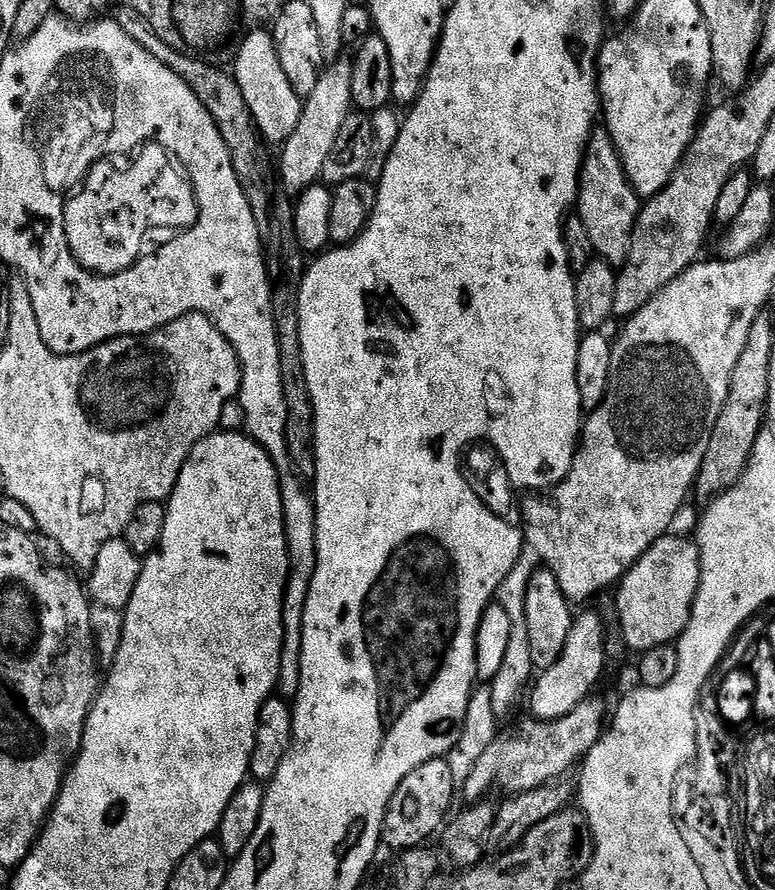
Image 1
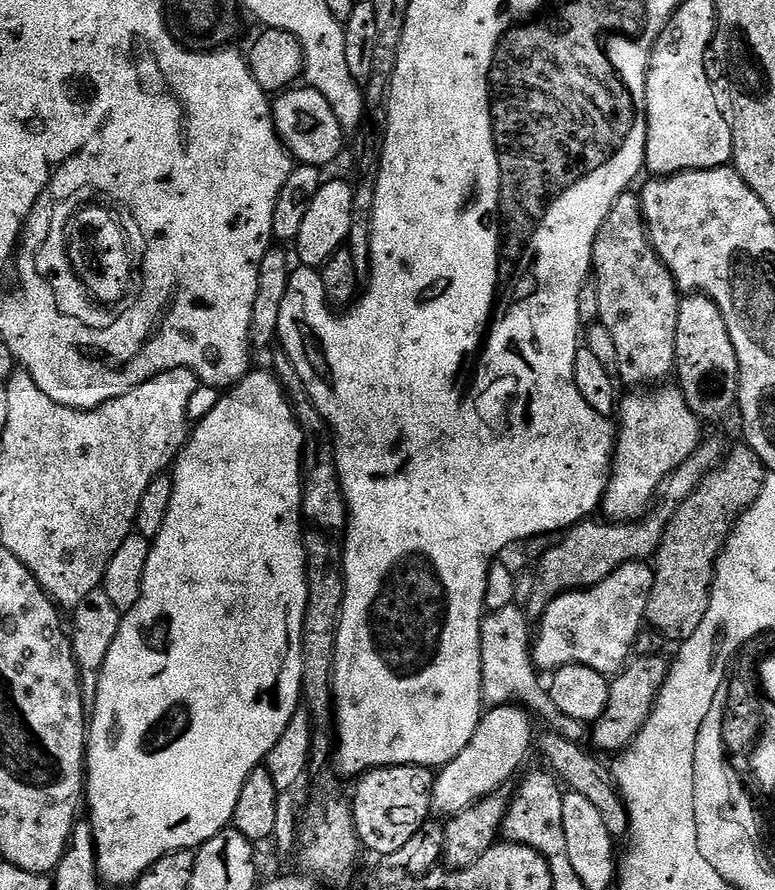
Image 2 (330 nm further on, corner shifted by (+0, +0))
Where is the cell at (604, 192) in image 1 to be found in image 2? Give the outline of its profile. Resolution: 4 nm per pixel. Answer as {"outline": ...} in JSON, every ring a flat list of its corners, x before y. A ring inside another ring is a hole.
{"outline":[[635,191,622,193,618,202,614,202,610,214,606,214,606,222,602,222,594,242,592,272,598,290,598,323,610,330,610,338,614,338,614,346,618,346,618,362,614,368,618,376,620,371,619,379,624,379,628,384,636,384,632,386,652,386,667,381,664,379,671,377,676,367,674,338,678,334,678,306,682,296,676,281,668,273,668,267,658,258,650,242,640,197]]}

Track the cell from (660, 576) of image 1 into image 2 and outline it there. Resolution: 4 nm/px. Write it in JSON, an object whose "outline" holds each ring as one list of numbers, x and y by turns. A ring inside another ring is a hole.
{"outline":[[647,563,623,564,621,568,614,570,614,574,610,574,592,588,564,592,554,598,554,602,550,602,550,606,546,606,546,610,538,618,540,629,535,629,532,641,533,664,544,674,551,674,567,664,577,664,590,666,590,670,598,670,609,678,616,676,618,666,623,665,633,655,636,636,645,623,652,589,652,574,653,569]]}

